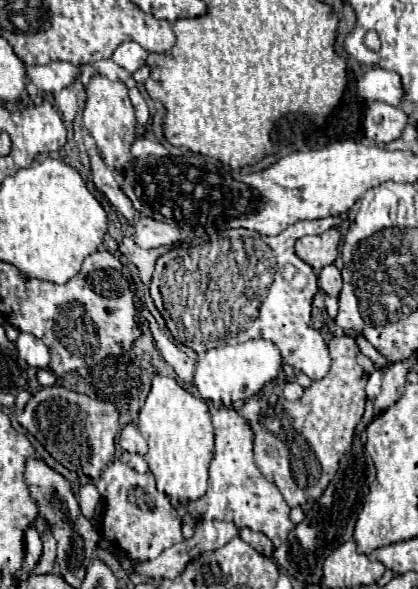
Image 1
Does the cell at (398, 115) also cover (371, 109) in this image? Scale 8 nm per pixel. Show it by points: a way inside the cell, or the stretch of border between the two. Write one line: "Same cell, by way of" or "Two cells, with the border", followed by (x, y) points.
Same cell, by way of (392, 113)

